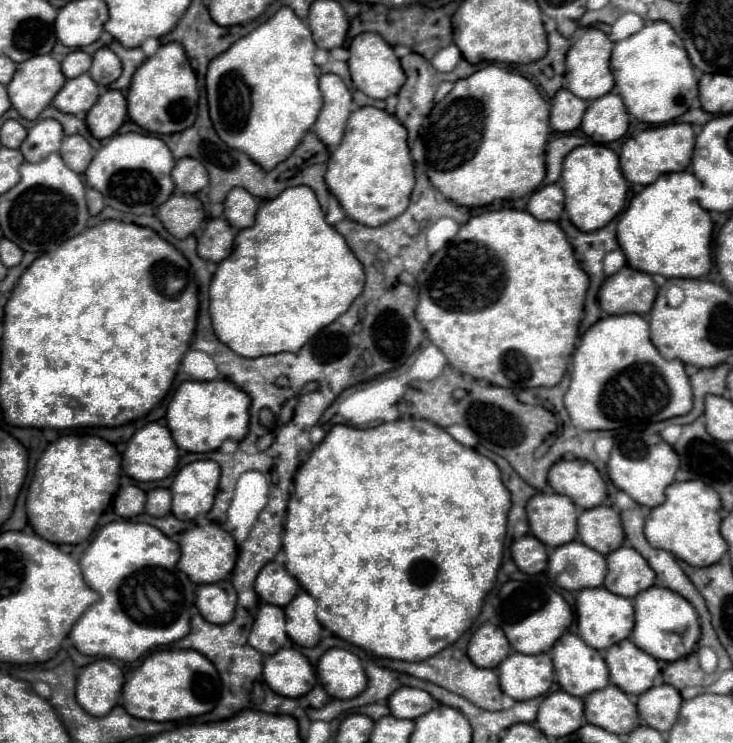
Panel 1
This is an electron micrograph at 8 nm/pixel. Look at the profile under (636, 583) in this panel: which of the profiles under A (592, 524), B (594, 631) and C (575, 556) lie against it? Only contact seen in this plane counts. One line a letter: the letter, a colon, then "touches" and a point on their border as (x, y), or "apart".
A: touches (614, 550)
B: touches (614, 594)
C: touches (606, 570)

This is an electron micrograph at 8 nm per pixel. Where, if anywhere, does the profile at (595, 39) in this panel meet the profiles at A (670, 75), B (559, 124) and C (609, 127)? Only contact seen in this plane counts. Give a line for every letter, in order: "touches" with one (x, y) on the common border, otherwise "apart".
A: touches (609, 62)
B: touches (577, 96)
C: touches (600, 96)

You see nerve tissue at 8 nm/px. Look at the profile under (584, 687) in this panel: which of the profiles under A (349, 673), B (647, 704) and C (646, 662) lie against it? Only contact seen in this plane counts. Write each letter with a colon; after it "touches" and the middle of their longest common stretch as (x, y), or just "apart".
A: apart
B: apart
C: touches (606, 667)

